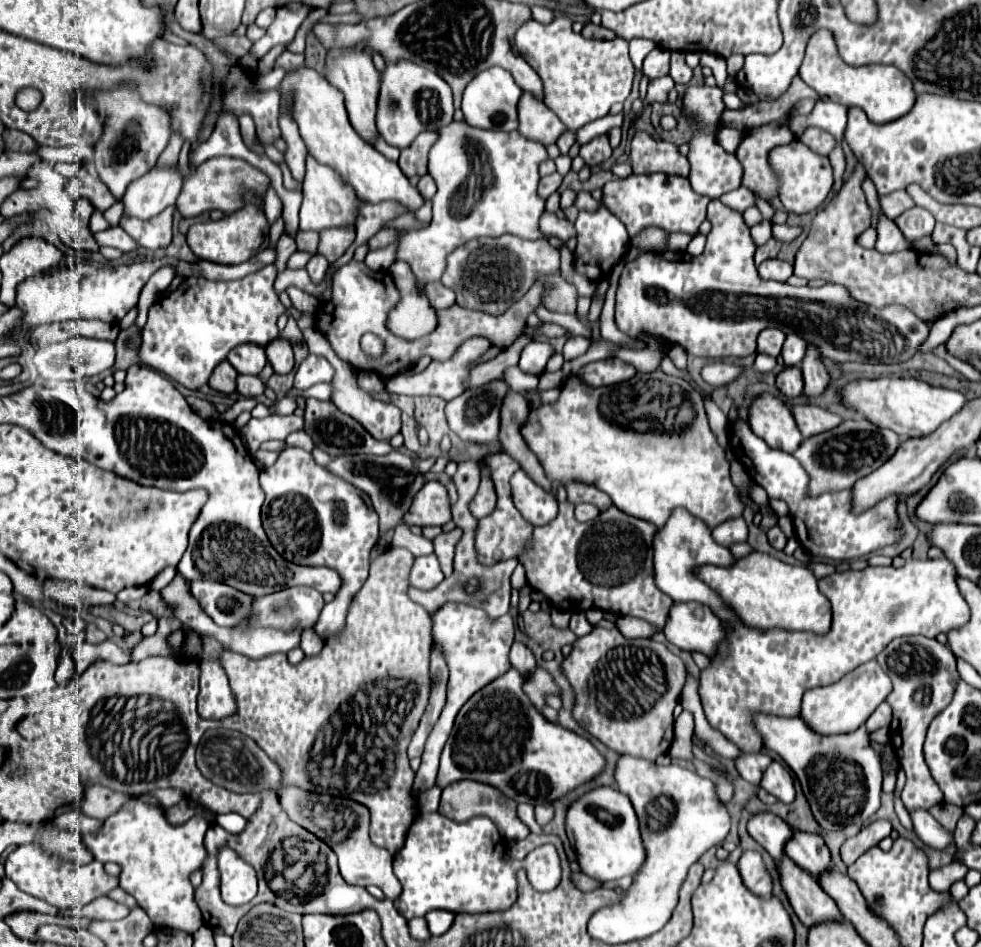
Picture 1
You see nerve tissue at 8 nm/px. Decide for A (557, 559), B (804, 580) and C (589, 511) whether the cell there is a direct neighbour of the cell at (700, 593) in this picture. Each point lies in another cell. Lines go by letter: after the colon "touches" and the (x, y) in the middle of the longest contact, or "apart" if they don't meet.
A: touches (653, 570)
B: touches (715, 590)
C: apart

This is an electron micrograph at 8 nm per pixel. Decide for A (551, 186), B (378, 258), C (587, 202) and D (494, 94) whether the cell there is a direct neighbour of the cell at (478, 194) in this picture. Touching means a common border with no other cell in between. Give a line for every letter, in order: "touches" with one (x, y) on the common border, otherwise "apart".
A: touches (537, 190)
B: touches (395, 251)
C: apart
D: touches (488, 129)

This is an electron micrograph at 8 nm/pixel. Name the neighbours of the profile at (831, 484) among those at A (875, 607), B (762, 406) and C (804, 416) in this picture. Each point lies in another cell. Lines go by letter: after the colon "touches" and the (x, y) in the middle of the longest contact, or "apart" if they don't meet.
A: apart
B: touches (799, 446)
C: touches (825, 430)

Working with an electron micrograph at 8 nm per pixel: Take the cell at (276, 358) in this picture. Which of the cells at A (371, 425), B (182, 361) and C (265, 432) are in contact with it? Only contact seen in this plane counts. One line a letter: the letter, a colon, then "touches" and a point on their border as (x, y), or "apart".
A: apart
B: touches (271, 341)
C: apart

